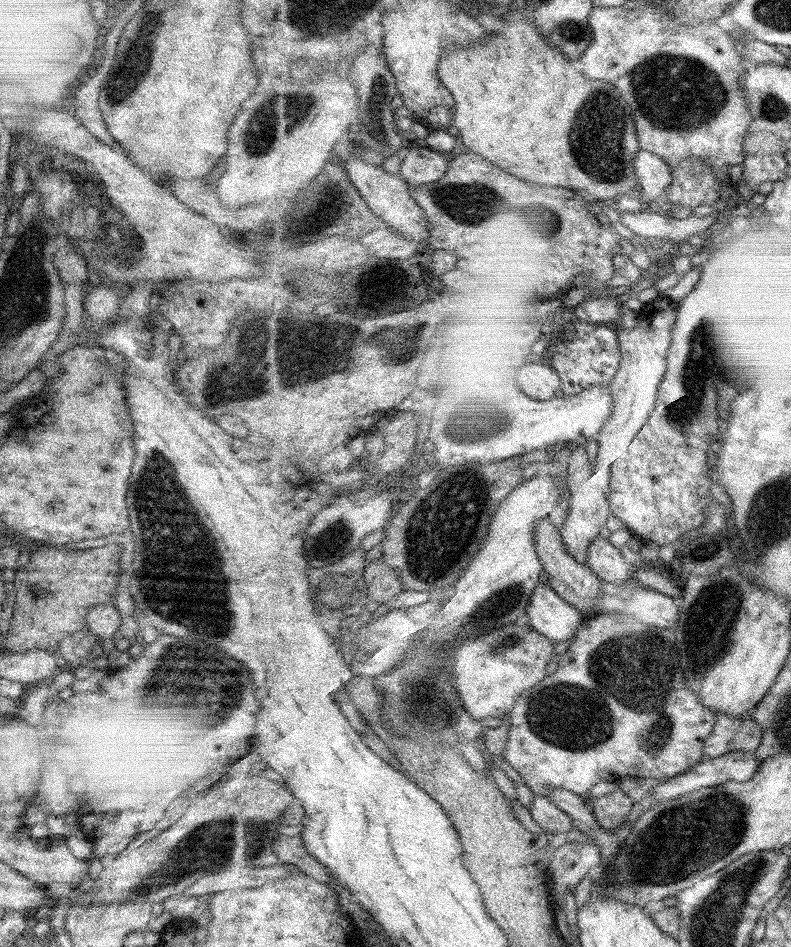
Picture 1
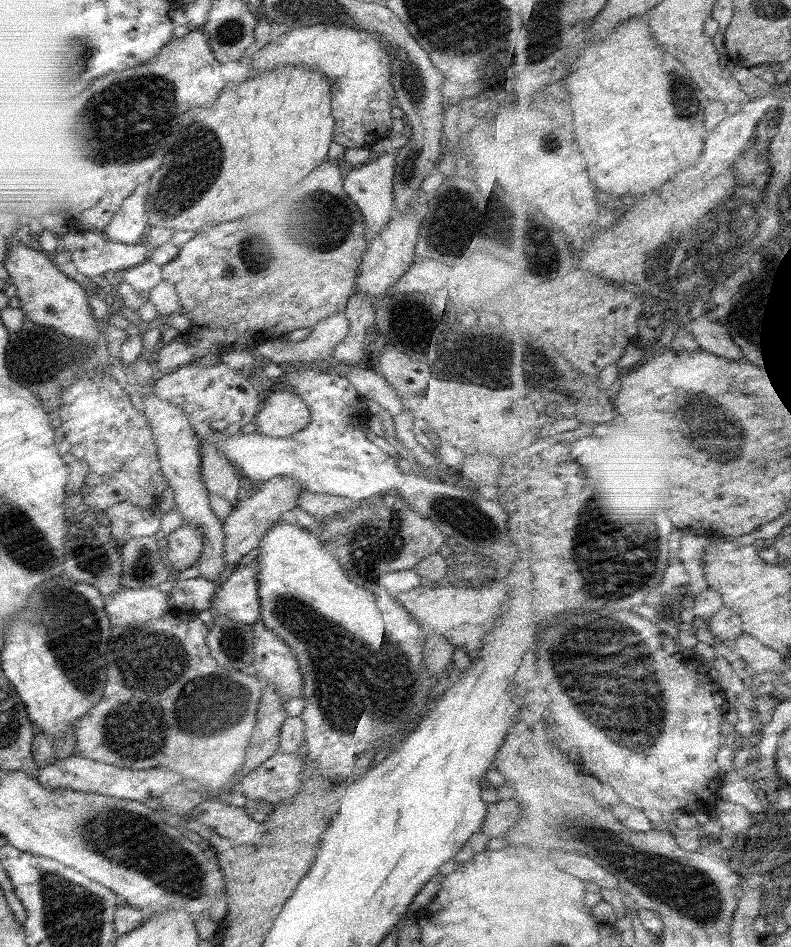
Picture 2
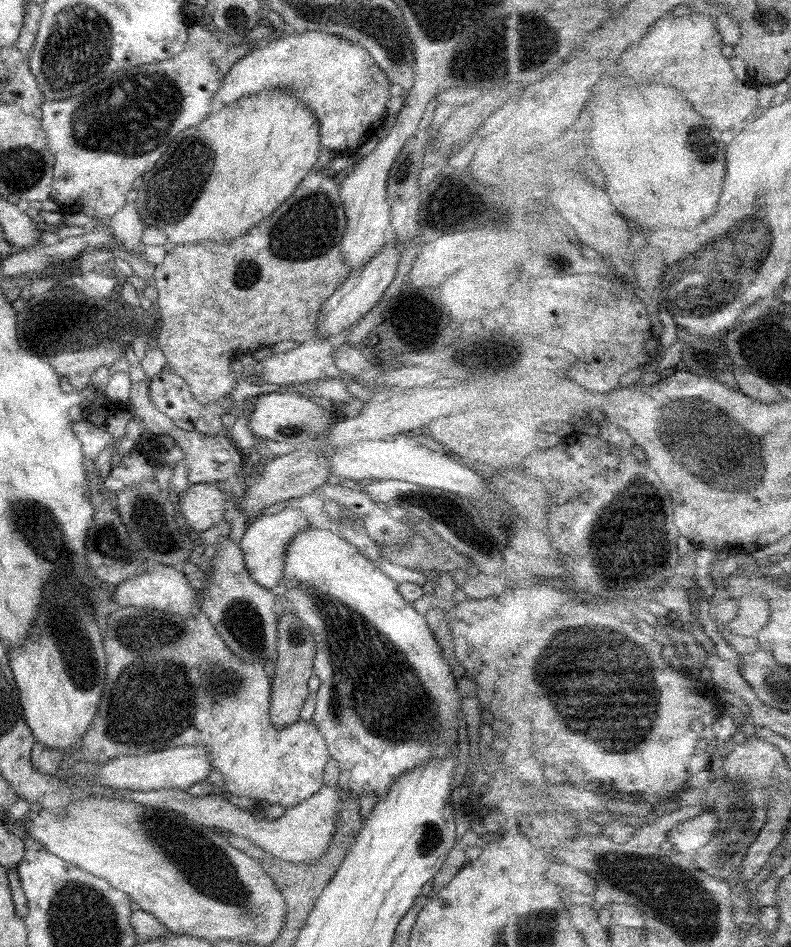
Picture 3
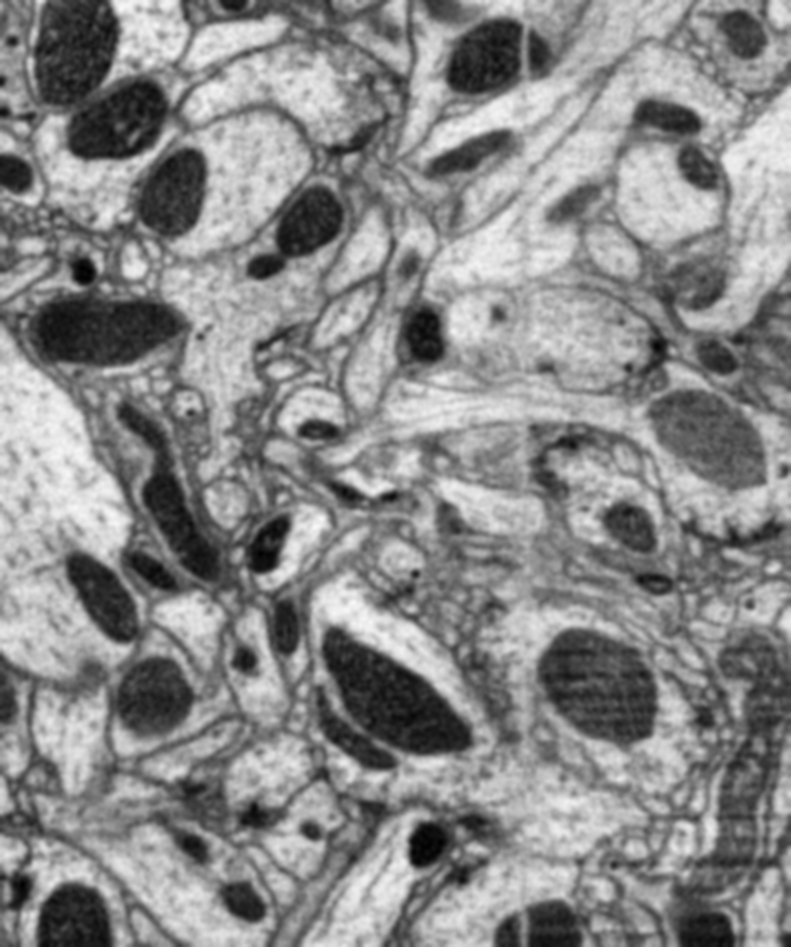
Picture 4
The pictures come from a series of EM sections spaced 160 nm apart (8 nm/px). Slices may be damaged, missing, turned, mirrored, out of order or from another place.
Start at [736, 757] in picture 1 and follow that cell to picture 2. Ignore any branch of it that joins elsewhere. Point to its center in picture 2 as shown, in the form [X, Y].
[80, 774]

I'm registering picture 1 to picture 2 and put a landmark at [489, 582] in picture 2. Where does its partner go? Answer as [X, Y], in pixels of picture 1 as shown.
[317, 606]

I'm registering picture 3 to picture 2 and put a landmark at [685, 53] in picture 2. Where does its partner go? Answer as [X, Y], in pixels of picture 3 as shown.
[696, 69]

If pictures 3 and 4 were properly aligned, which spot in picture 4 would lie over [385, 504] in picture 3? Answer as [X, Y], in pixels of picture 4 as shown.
[383, 512]

